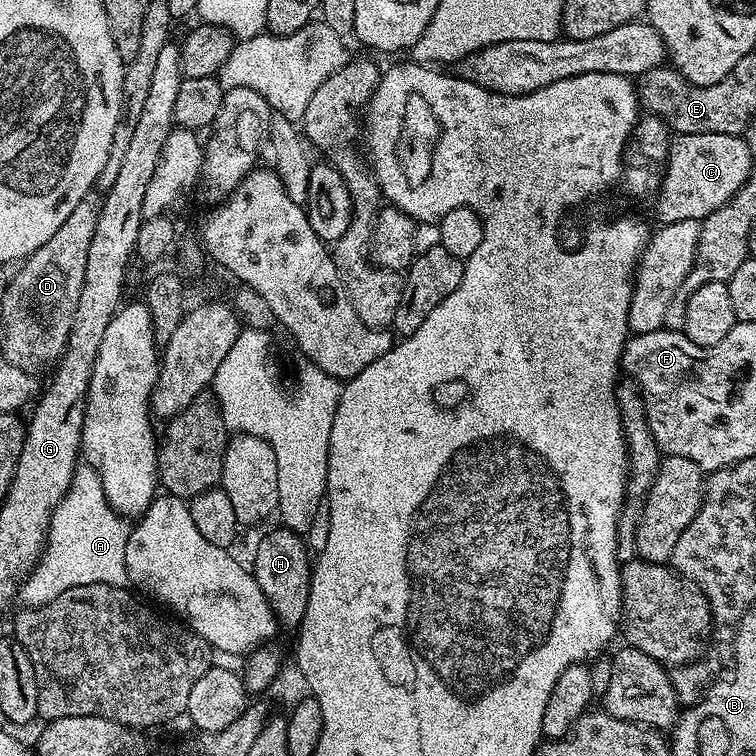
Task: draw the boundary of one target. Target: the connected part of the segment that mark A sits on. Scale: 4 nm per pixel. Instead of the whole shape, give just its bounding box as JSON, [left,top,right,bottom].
[18,462,130,608]

